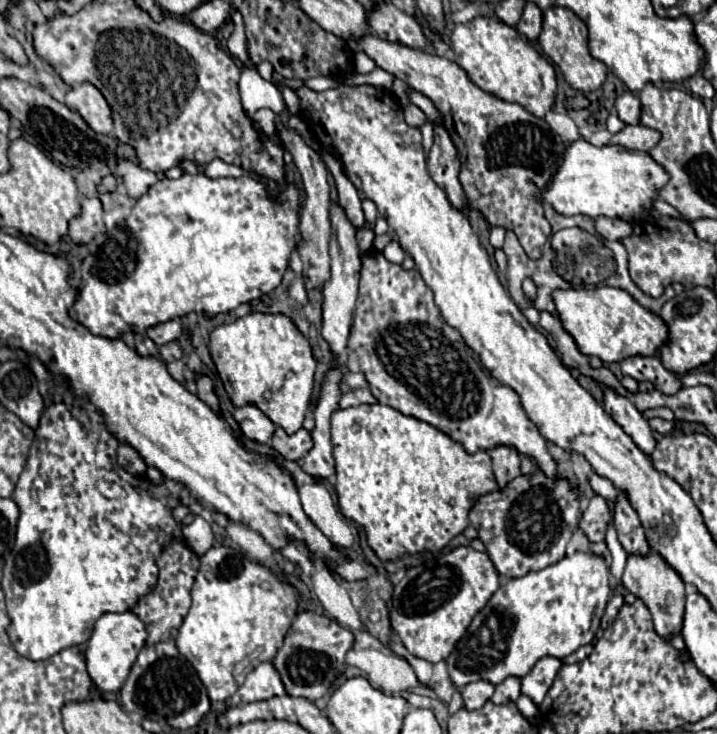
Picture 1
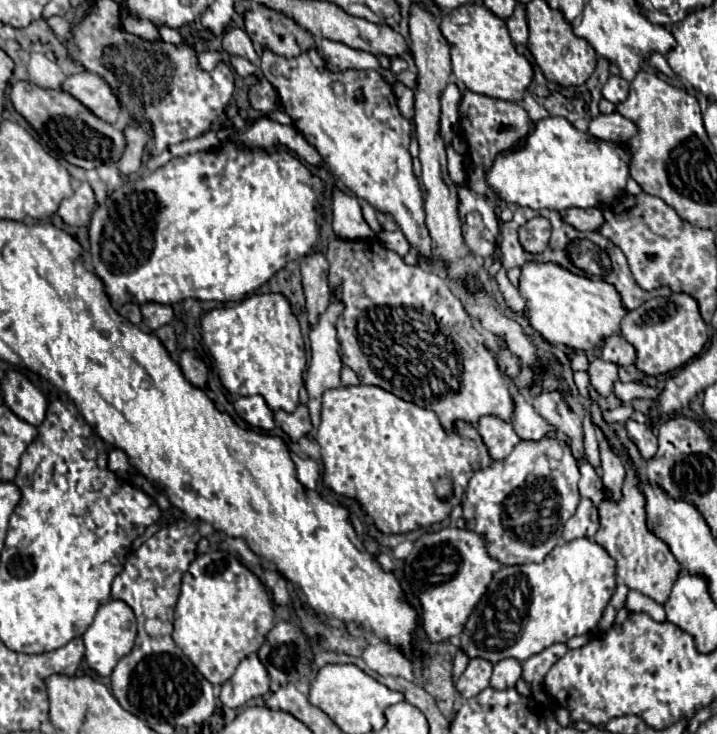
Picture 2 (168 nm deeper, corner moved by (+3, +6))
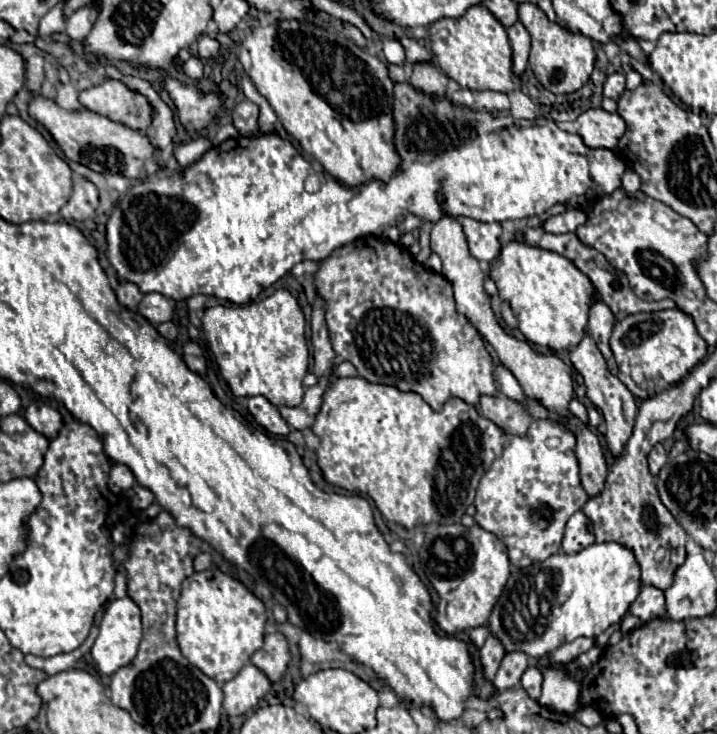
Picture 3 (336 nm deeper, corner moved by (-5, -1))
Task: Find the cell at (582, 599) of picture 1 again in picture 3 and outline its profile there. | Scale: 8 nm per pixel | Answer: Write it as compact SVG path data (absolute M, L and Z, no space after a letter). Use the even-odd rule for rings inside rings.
M592 543L576 555L556 553L546 561L530 565L528 569L512 569L510 579L492 609L488 619L490 635L496 637L506 653L522 651L532 659L542 659L556 651L560 645L578 637L598 637L610 625L620 623L628 611L628 605L636 599L640 589L640 567L630 549L618 543Z

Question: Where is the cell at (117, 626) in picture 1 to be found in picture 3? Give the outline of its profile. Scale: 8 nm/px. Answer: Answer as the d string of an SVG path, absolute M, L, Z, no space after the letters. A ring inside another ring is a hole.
M130 597L112 601L100 621L100 633L92 647L92 659L98 667L98 671L104 675L112 675L112 673L116 673L116 669L128 665L132 661L132 657L136 657L140 639L142 639L142 625L140 625L138 605Z

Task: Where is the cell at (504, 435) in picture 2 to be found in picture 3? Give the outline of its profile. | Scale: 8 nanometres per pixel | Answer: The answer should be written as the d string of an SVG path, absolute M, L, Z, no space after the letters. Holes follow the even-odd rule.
M504 395L482 397L480 405L478 405L478 411L480 411L482 417L496 423L506 435L524 437L524 433L528 431L528 427L532 423L526 407L522 403L510 401Z

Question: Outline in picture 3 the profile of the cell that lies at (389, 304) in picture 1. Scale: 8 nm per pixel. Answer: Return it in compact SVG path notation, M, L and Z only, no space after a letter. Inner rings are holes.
M364 237L364 239L358 239L354 243L348 243L340 249L336 249L328 259L320 261L320 269L316 271L316 289L320 291L320 295L326 299L328 303L328 309L326 309L326 325L328 325L328 333L330 333L330 341L332 341L332 347L336 351L338 357L342 357L344 361L350 361L356 369L358 369L358 375L364 377L366 381L370 383L384 383L384 385L392 385L400 391L412 391L412 393L418 393L434 411L440 411L444 407L444 403L452 397L458 397L462 401L466 401L468 405L478 405L480 403L480 397L482 395L498 395L498 385L496 385L496 365L494 365L494 359L484 343L484 339L480 337L480 333L476 331L476 327L456 311L456 305L454 305L454 297L452 297L452 285L448 285L448 281L444 281L442 275L426 269L424 265L420 265L408 249L404 249L402 245L398 243L392 243L392 241L384 241L380 237Z

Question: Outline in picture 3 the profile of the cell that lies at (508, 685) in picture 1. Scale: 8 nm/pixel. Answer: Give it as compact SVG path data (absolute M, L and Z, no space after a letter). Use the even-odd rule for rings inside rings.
M508 653L500 663L494 687L498 691L504 691L518 685L526 669L528 669L528 657L524 657L524 653Z

